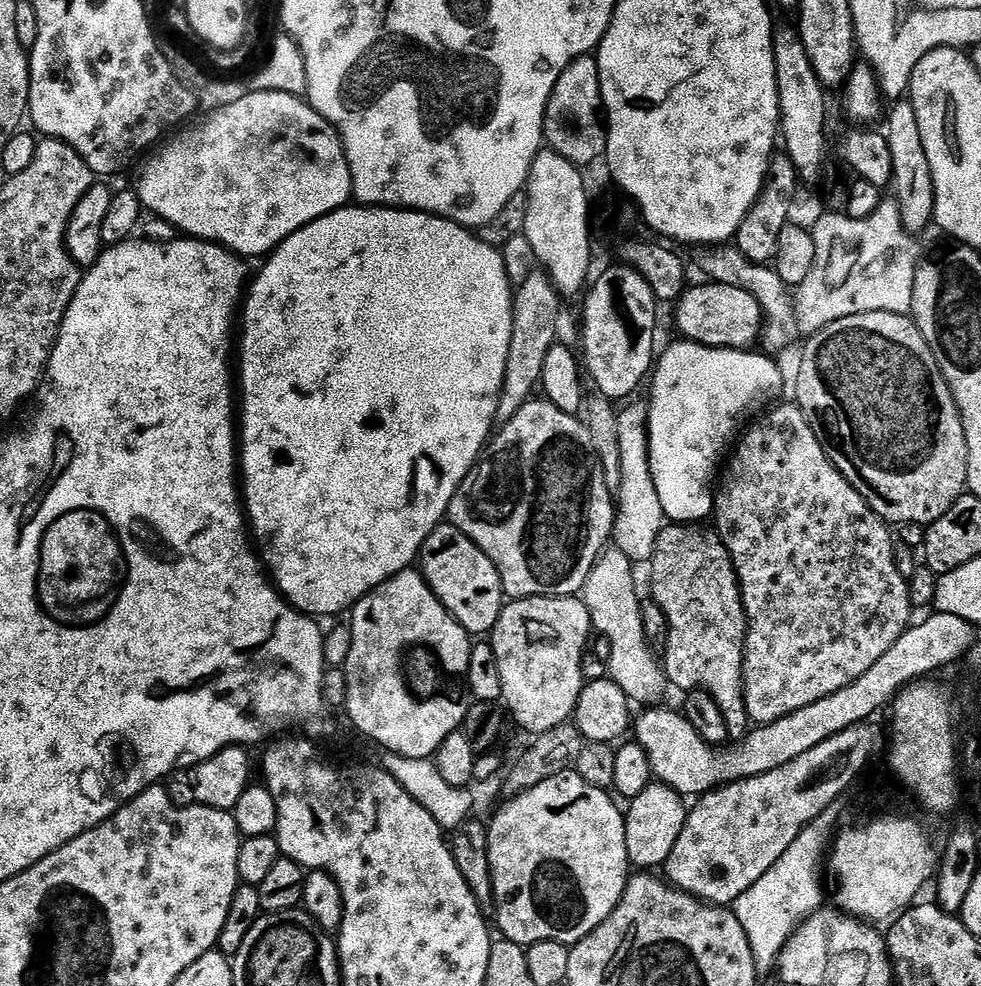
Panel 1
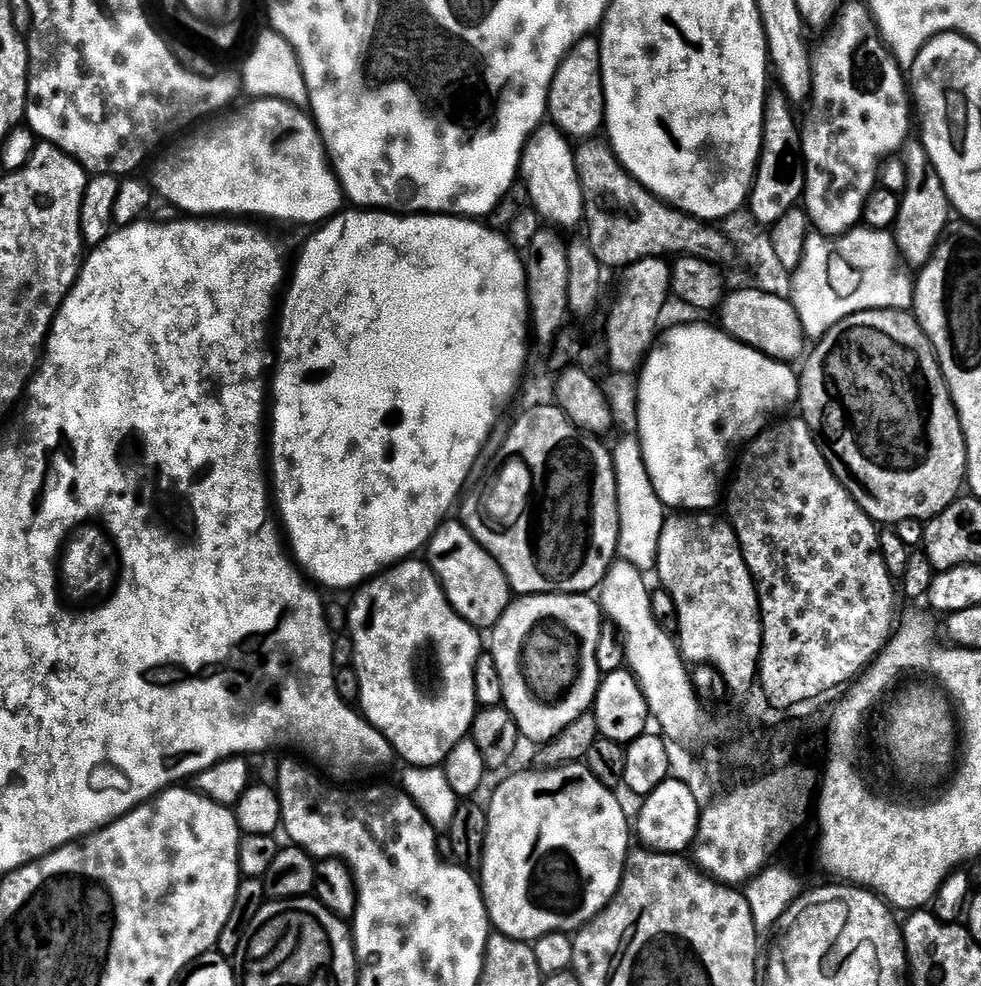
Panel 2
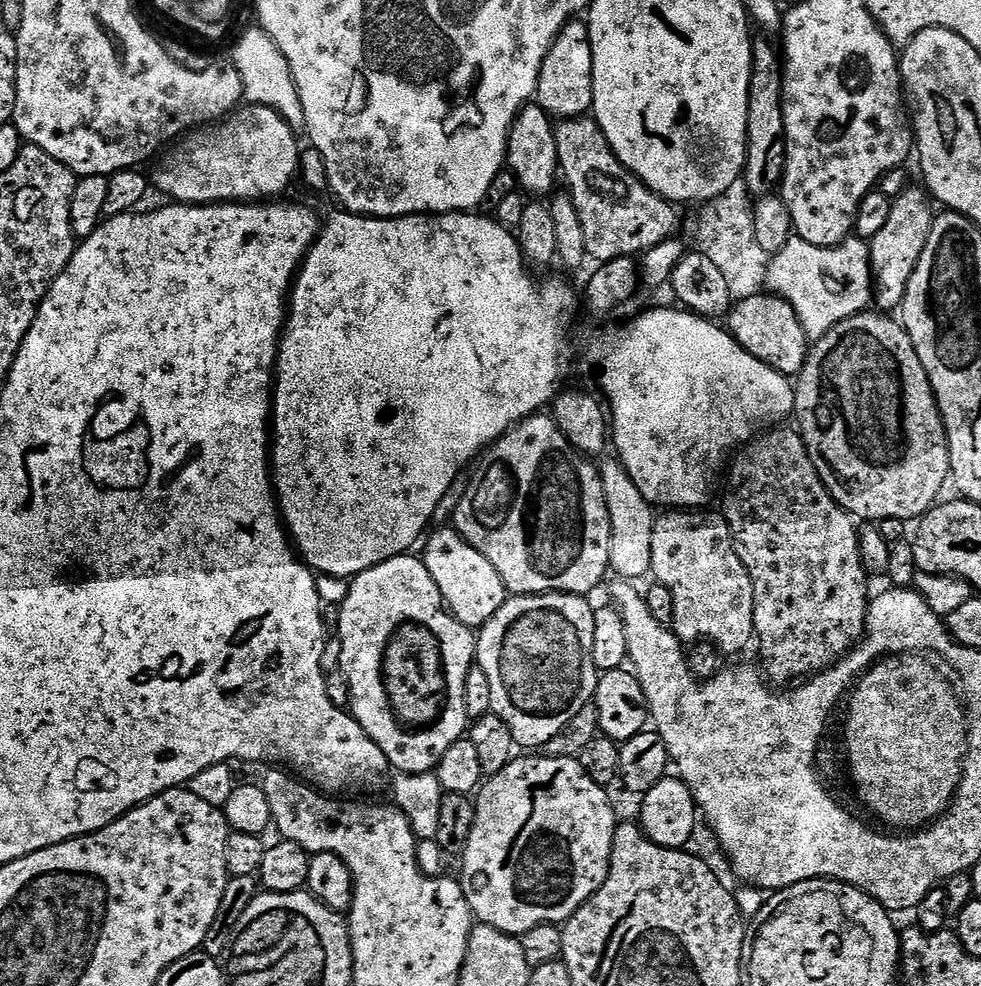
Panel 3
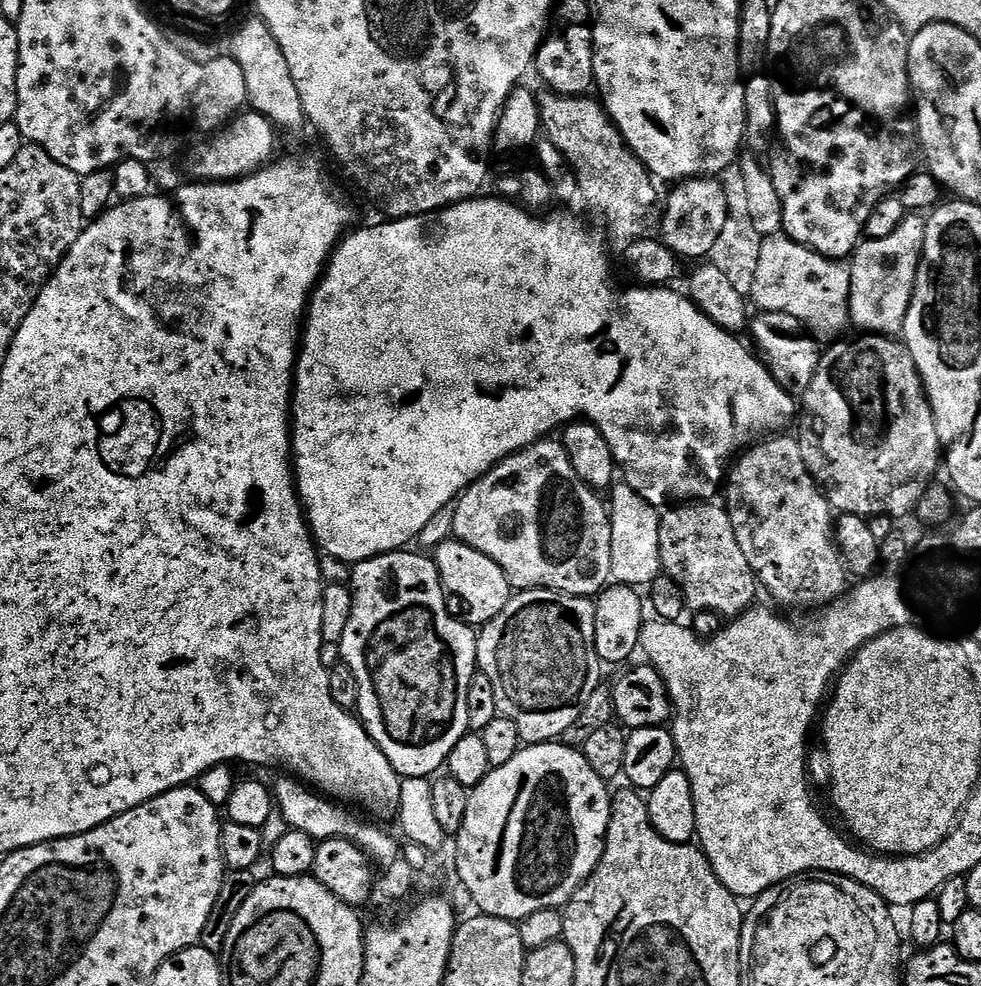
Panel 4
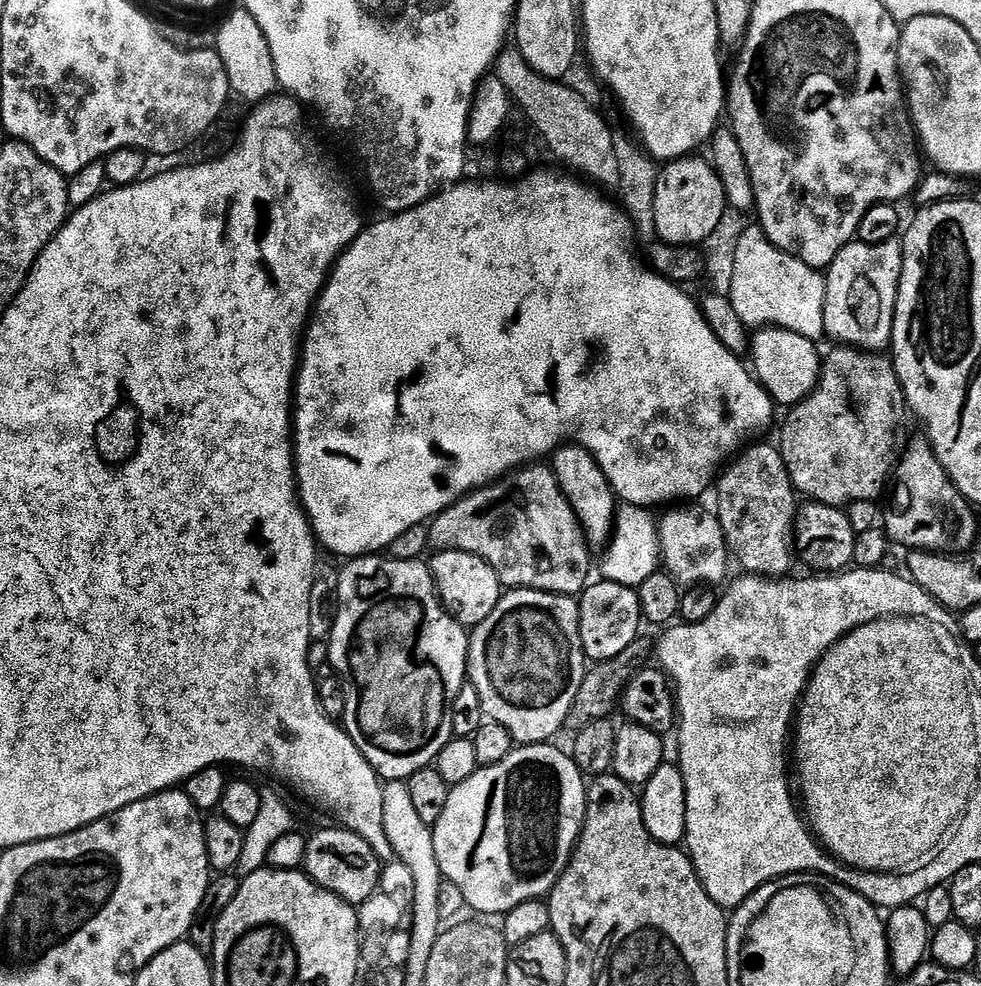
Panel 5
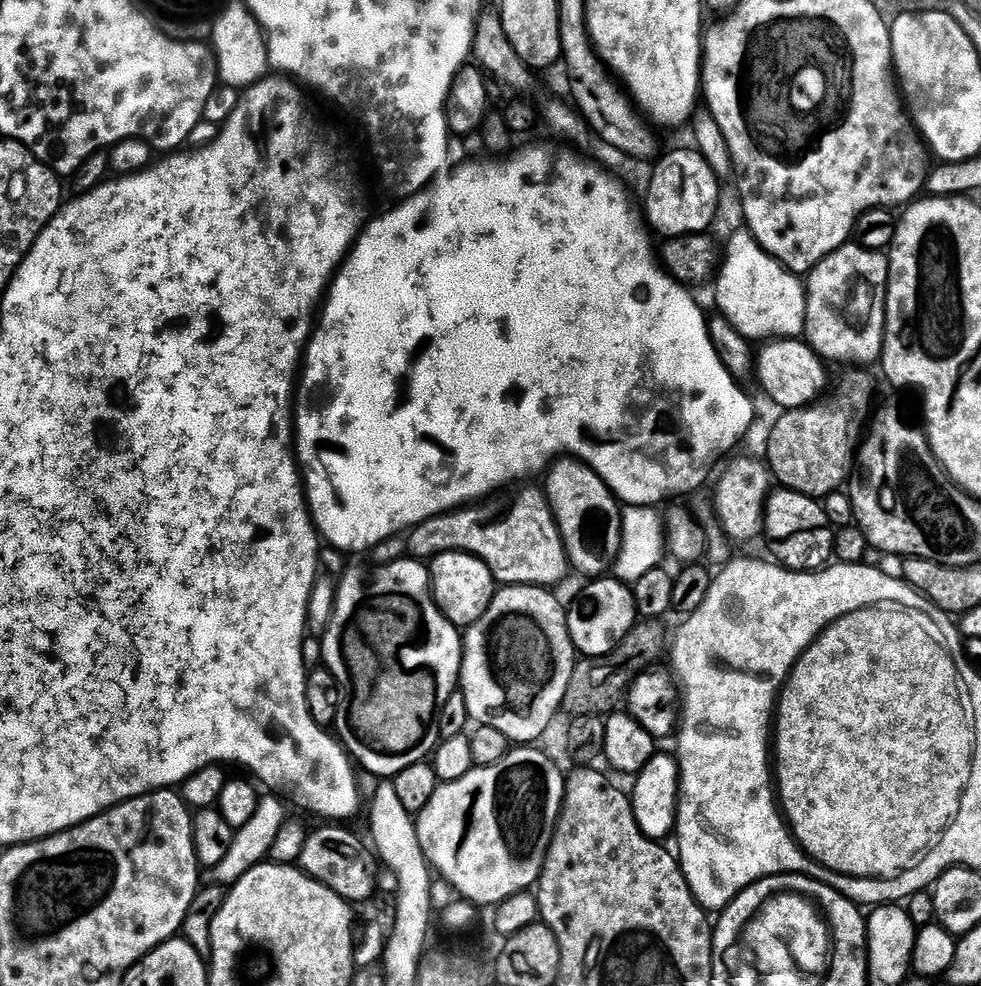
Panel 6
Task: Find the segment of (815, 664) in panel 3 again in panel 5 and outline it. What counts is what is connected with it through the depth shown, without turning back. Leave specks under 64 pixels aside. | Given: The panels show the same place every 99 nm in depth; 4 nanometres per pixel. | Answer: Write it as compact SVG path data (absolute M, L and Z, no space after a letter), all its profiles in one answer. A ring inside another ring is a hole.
M755 444L748 446L753 448L745 447L719 477L714 488L714 511L724 531L729 553L734 557L735 563L737 560L744 567L745 573L784 578L791 573L788 571L792 568L792 556L794 560L798 493L792 487L792 479L786 470L779 447Z

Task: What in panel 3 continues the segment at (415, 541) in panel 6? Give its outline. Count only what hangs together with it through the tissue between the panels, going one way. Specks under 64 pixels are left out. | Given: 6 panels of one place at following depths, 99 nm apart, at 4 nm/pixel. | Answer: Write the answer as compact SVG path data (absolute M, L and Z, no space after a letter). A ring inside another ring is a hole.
M548 414L528 416L520 423L513 424L495 444L483 453L479 464L480 469L471 473L472 481L469 489L458 505L454 517L454 528L465 542L474 546L474 550L478 550L486 557L490 566L494 566L494 570L498 570L505 589L517 596L538 596L545 592L566 592L574 596L584 596L589 594L588 592L594 591L603 582L604 575L609 575L610 546L612 545L610 510L606 506L606 494L599 467L589 457L577 452L575 446L566 438L566 434L562 434L562 430L558 430L555 420Z

